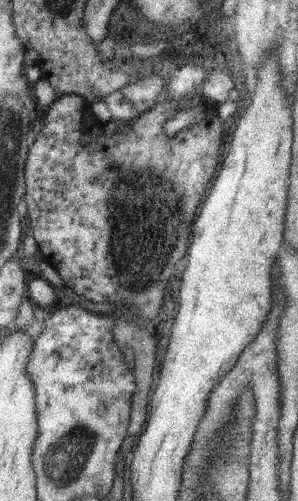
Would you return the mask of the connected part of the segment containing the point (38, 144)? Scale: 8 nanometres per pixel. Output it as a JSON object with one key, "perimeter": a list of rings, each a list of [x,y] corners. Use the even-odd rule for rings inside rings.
{"perimeter":[[[61,94],[59,95],[54,102],[49,105],[49,109],[43,116],[43,124],[42,128],[39,130],[39,134],[36,135],[36,140],[32,144],[32,147],[29,149],[28,157],[25,165],[25,195],[24,198],[28,207],[28,215],[30,216],[30,225],[32,227],[32,235],[38,244],[40,244],[40,249],[44,256],[44,261],[48,263],[52,268],[56,269],[58,273],[61,275],[61,278],[64,280],[64,283],[72,288],[72,291],[76,292],[77,295],[81,296],[86,300],[90,300],[96,303],[113,303],[116,305],[117,309],[120,307],[127,307],[128,305],[134,307],[134,311],[136,311],[136,315],[138,317],[142,317],[142,319],[154,319],[158,313],[160,313],[160,307],[162,307],[162,297],[164,297],[164,289],[166,289],[166,283],[168,283],[168,279],[170,279],[170,275],[174,273],[174,269],[176,269],[176,265],[182,257],[186,257],[188,246],[190,245],[190,238],[192,235],[192,230],[196,221],[196,211],[198,211],[198,203],[204,199],[204,193],[206,193],[206,187],[208,187],[208,183],[212,182],[212,177],[214,177],[214,171],[216,171],[216,165],[218,165],[219,158],[219,147],[221,143],[221,135],[222,135],[222,121],[218,117],[218,104],[213,102],[203,103],[204,107],[204,118],[194,125],[191,125],[188,128],[182,129],[182,131],[178,132],[174,137],[168,137],[164,131],[164,124],[168,122],[168,120],[173,119],[175,115],[179,111],[187,111],[194,107],[192,103],[193,96],[189,98],[173,98],[170,102],[164,102],[160,104],[156,104],[152,109],[149,109],[147,112],[144,112],[141,116],[134,119],[134,125],[130,127],[130,129],[126,129],[126,131],[116,131],[116,133],[112,133],[112,135],[106,135],[103,130],[103,123],[101,123],[97,117],[93,114],[90,109],[91,105],[86,101],[84,96],[79,96],[76,94]],[[95,282],[101,282],[104,285],[108,285],[106,289],[116,289],[116,291],[92,291]]]}

